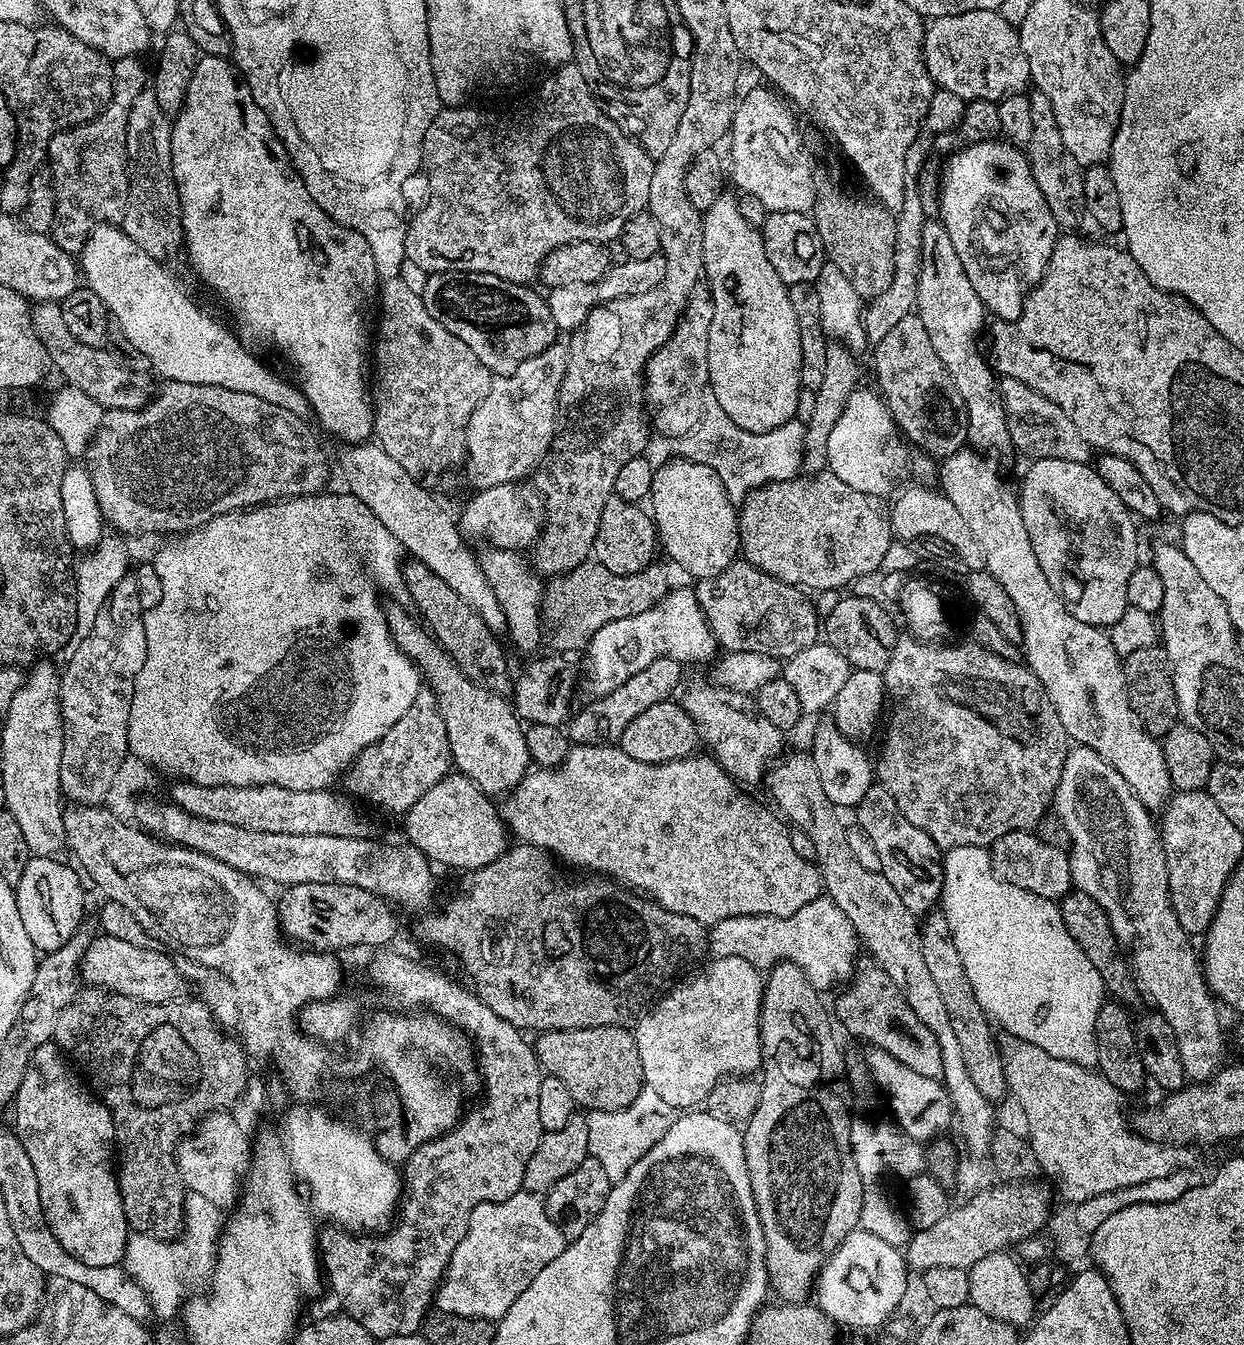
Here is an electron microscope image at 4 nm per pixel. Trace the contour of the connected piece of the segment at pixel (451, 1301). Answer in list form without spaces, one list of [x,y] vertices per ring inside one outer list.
[[[521,1190],[502,1202],[482,1202],[474,1206],[466,1238],[458,1242],[458,1250],[454,1250],[444,1271],[444,1279],[436,1289],[435,1307],[446,1316],[499,1322],[506,1310],[518,1302],[522,1290],[565,1247],[562,1230],[550,1222],[543,1199],[537,1193]]]

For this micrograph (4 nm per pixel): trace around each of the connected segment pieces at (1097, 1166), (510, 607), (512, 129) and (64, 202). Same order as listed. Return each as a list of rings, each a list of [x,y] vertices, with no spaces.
[[[1008,1036],[1005,1041],[1004,1046],[1002,1044],[1002,1059],[1007,1091],[1024,1111],[1024,1120],[1028,1123],[1028,1145],[1036,1155],[1041,1173],[1052,1178],[1051,1183],[1059,1199],[1061,1196],[1062,1199],[1069,1200],[1069,1205],[1075,1206],[1086,1202],[1086,1198],[1150,1182],[1150,1178],[1166,1178],[1166,1174],[1174,1174],[1195,1165],[1192,1164],[1196,1160],[1192,1153],[1195,1151],[1191,1147],[1160,1144],[1156,1140],[1146,1140],[1136,1135],[1130,1127],[1129,1117],[1124,1117],[1125,1093],[1119,1092],[1099,1071],[1083,1068],[1069,1060],[1054,1058],[1054,1054],[1046,1054],[1046,1050],[1019,1040],[1016,1036]]]
[[[511,548],[487,549],[488,553],[481,555],[479,561],[494,594],[497,595],[498,603],[505,611],[508,629],[507,638],[513,640],[524,652],[532,652],[542,644],[542,617],[540,614],[540,601],[544,599],[544,584],[535,568],[527,559],[524,560],[519,551]]]
[[[569,62],[555,69],[544,80],[536,101],[529,112],[520,112],[517,116],[503,116],[500,112],[483,112],[473,106],[444,106],[426,130],[423,144],[424,159],[422,172],[428,175],[428,201],[408,220],[405,254],[410,262],[422,266],[429,274],[434,272],[485,272],[494,274],[506,282],[531,285],[537,279],[540,265],[548,254],[563,244],[573,244],[579,240],[607,245],[608,240],[615,241],[626,222],[639,212],[645,211],[650,194],[653,157],[638,141],[627,136],[614,121],[607,116],[603,107],[592,94],[592,89],[584,80],[584,72],[579,63]]]
[[[127,56],[112,66],[112,97],[106,107],[85,124],[61,128],[48,143],[47,163],[50,167],[50,183],[56,190],[56,221],[50,233],[59,248],[80,254],[91,232],[100,224],[123,225],[128,205],[128,155],[126,154],[126,130],[130,122],[130,110],[138,94],[146,91],[149,73],[144,73],[143,59]]]

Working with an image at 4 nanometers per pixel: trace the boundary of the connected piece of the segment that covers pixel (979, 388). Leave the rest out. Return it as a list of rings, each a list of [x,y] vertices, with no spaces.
[[[925,219],[920,252],[924,257],[920,263],[914,312],[922,326],[926,326],[926,334],[930,334],[934,354],[942,358],[942,366],[946,366],[950,378],[954,378],[954,386],[958,386],[958,394],[962,394],[968,415],[968,444],[976,450],[1007,449],[1010,441],[998,376],[989,357],[980,353],[980,331],[984,328],[986,309],[962,268],[954,242],[950,242],[946,234],[946,226],[939,219]]]

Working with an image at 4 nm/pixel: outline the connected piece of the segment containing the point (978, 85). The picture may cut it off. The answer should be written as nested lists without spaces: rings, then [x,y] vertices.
[[[970,10],[966,14],[937,16],[924,29],[924,64],[936,88],[950,90],[965,102],[970,100],[994,100],[999,102],[1009,92],[1024,92],[1032,75],[1030,62],[1022,50],[1017,25],[1000,16],[999,11]]]

